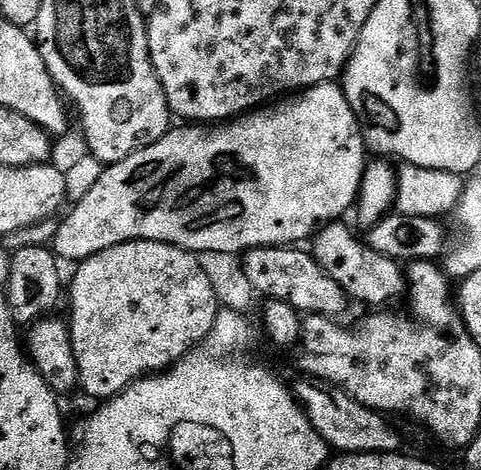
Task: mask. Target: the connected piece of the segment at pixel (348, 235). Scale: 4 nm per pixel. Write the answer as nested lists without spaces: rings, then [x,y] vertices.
[[[332,222],[324,224],[313,237],[313,255],[315,261],[341,286],[352,301],[360,300],[363,304],[372,304],[375,310],[383,310],[394,300],[399,300],[408,295],[407,274],[400,261],[389,258],[385,254],[377,254],[367,245],[366,239],[355,237],[353,229],[347,222]]]

